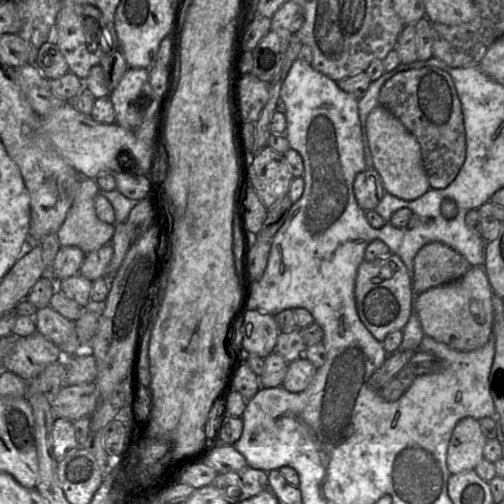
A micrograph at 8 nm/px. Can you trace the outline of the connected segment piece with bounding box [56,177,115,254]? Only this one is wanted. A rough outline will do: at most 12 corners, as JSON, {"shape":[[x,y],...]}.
{"shape":[[81,177],[56,232],[88,254],[111,242],[114,224],[95,213],[94,179]]}

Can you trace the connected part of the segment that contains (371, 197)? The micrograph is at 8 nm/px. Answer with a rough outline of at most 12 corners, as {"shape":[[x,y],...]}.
{"shape":[[374,168],[356,175],[353,190],[365,212],[386,192]]}

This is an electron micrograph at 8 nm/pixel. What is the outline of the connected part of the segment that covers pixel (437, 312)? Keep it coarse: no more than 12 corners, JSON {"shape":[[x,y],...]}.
{"shape":[[483,267],[413,299],[425,336],[467,352],[492,336]]}

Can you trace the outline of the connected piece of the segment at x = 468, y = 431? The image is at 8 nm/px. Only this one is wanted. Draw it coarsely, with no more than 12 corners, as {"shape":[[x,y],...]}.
{"shape":[[462,418],[448,444],[450,474],[474,470],[486,441],[479,420]]}

